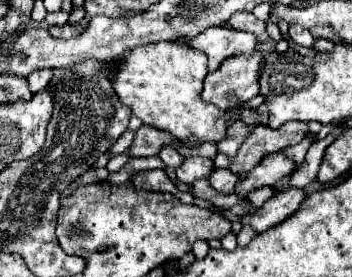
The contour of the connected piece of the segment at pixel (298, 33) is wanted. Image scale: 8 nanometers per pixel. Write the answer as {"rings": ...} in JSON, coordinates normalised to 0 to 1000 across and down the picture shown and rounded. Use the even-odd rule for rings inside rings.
{"rings":[[[827,87],[827,94],[821,94],[821,137],[827,137],[832,152],[855,159],[855,166],[872,166],[872,173],[884,173],[884,166],[895,159],[895,137],[878,123],[878,108],[866,108],[866,101],[849,94],[849,87]]]}

